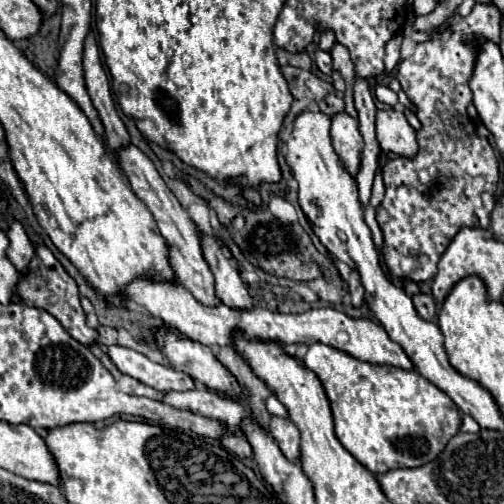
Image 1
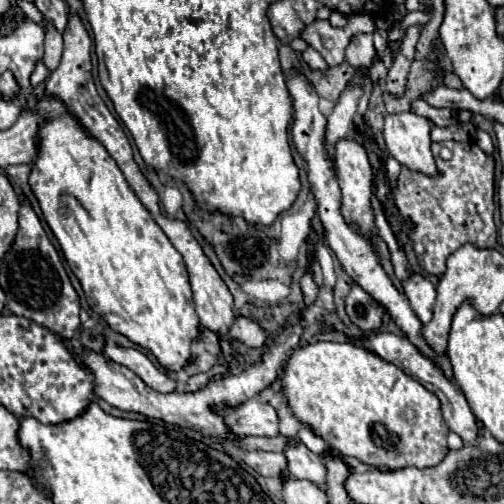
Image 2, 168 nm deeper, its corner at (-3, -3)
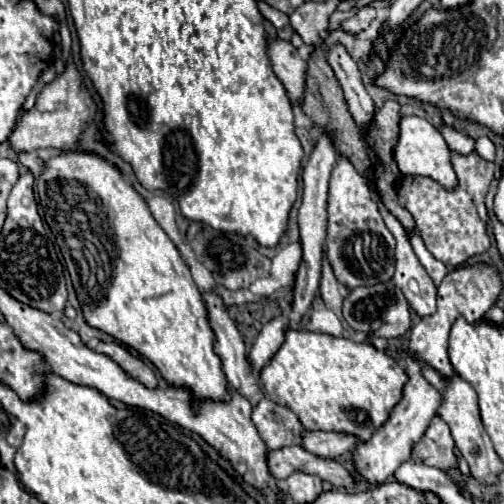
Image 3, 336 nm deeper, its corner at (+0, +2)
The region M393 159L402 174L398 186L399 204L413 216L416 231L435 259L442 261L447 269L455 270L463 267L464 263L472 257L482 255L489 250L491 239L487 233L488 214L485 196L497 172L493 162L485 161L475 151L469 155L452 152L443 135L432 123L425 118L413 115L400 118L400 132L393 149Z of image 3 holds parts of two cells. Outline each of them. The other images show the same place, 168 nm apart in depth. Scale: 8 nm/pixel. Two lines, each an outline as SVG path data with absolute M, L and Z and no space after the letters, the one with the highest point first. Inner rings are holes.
M402 116L397 144L393 149L393 159L397 163L402 176L423 176L437 181L448 191L455 190L458 184L457 174L451 163L451 148L445 142L440 131L427 119L418 116Z
M475 151L469 155L451 152L451 163L458 179L455 190L448 191L429 177L405 175L398 186L398 200L413 216L416 231L429 253L442 261L447 269L455 270L490 248L485 196L497 170L493 162L485 161Z

